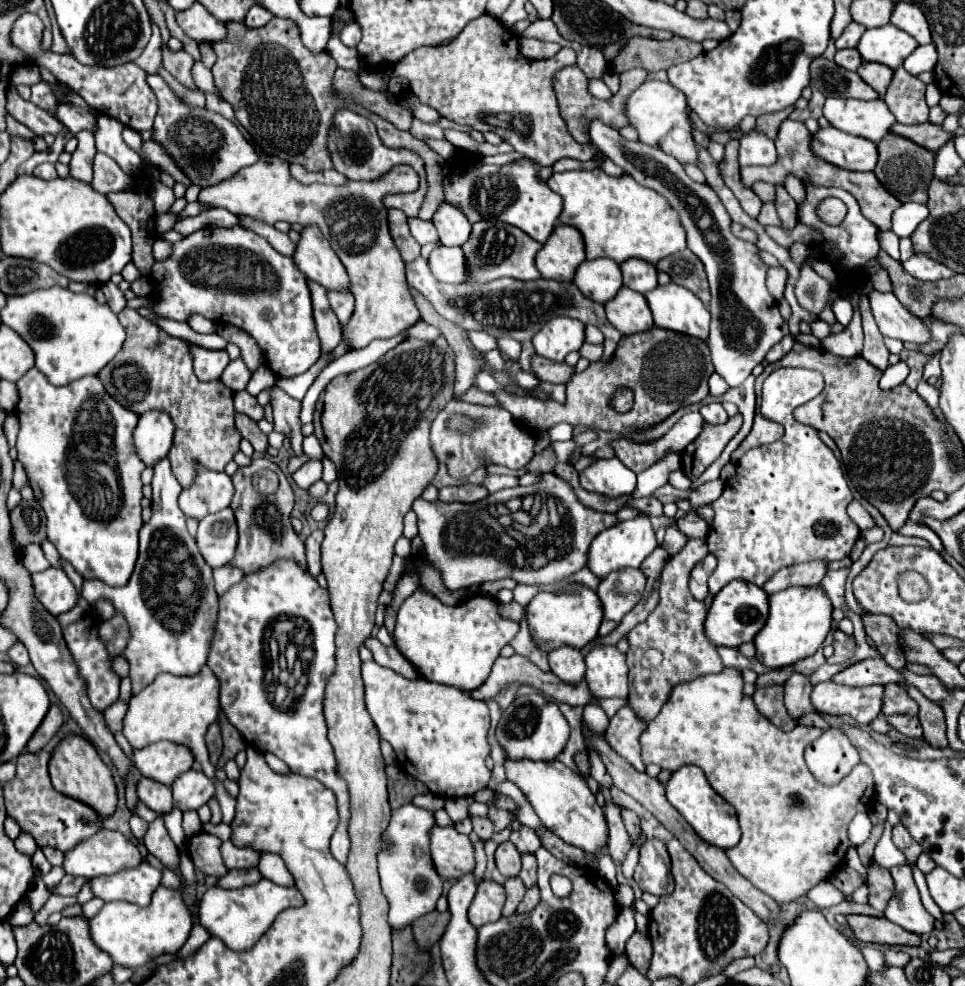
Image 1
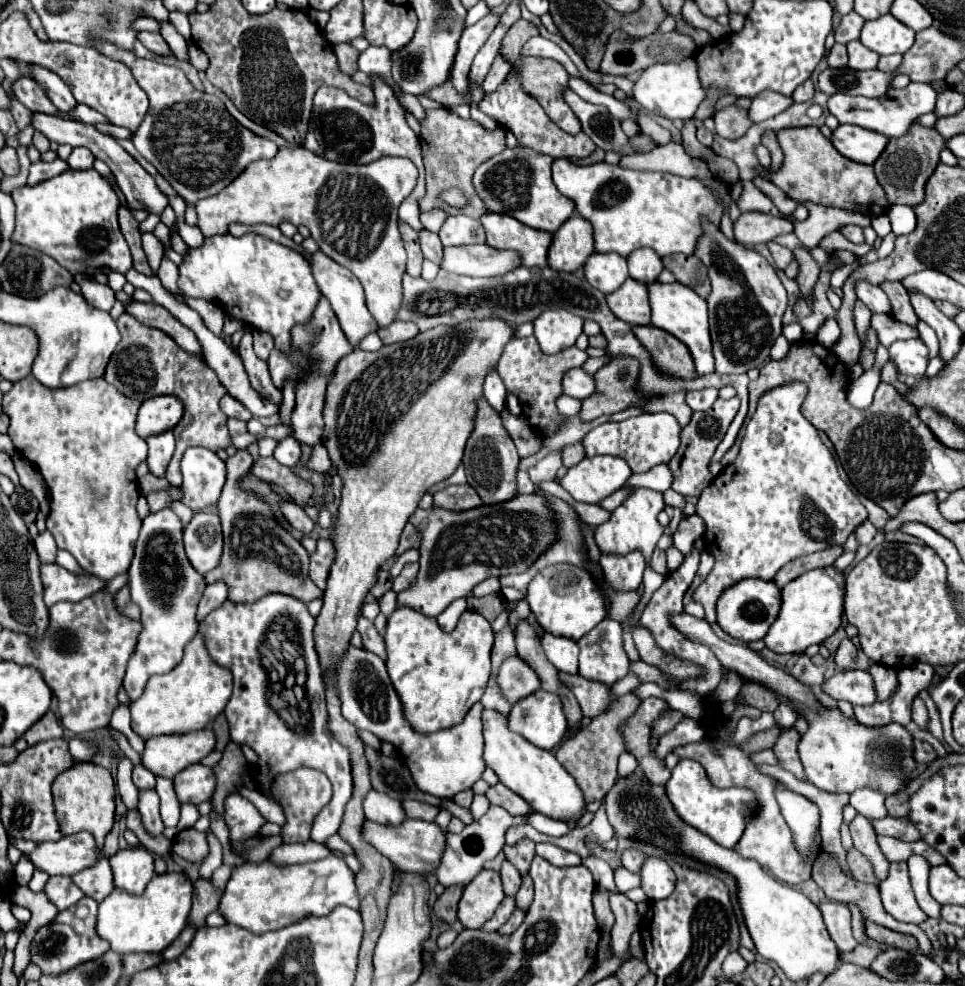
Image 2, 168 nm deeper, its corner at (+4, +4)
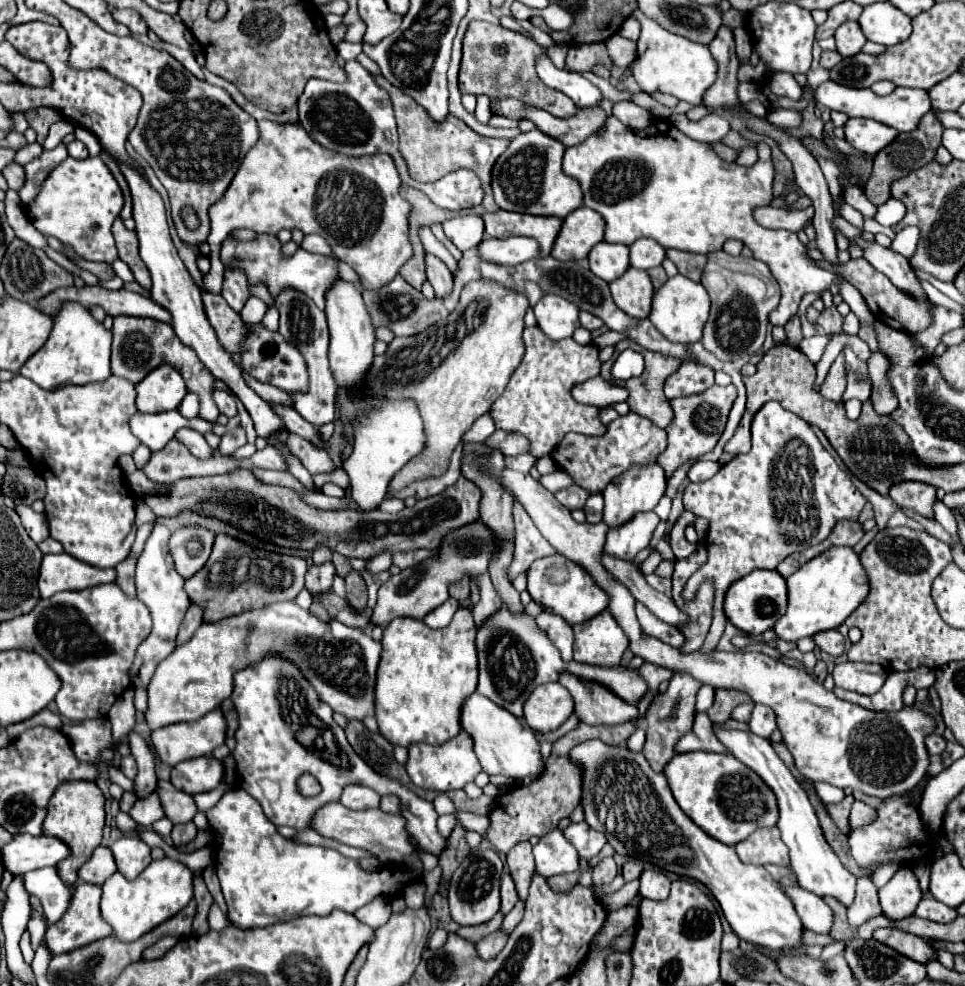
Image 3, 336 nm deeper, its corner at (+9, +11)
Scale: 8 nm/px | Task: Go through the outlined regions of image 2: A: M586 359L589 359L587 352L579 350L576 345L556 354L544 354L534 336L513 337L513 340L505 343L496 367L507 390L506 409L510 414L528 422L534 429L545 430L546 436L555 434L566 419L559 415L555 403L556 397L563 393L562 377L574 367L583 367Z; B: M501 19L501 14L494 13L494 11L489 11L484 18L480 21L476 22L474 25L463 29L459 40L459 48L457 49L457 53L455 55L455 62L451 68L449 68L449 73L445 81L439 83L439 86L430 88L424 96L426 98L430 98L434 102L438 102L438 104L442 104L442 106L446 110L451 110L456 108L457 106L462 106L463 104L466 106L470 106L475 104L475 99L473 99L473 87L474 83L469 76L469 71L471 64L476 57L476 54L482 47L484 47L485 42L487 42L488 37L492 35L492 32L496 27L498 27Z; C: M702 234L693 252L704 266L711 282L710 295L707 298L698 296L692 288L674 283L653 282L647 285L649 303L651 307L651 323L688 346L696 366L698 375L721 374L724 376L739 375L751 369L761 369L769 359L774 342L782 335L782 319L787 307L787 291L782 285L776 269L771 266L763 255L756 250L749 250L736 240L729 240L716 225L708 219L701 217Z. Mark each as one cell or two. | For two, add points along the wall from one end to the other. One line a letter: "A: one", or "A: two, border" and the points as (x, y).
A: one
B: two, border (452, 66), (452, 83), (460, 90), (463, 91), (466, 88), (466, 77), (468, 75)
C: two, border (706, 298), (708, 332), (716, 372)

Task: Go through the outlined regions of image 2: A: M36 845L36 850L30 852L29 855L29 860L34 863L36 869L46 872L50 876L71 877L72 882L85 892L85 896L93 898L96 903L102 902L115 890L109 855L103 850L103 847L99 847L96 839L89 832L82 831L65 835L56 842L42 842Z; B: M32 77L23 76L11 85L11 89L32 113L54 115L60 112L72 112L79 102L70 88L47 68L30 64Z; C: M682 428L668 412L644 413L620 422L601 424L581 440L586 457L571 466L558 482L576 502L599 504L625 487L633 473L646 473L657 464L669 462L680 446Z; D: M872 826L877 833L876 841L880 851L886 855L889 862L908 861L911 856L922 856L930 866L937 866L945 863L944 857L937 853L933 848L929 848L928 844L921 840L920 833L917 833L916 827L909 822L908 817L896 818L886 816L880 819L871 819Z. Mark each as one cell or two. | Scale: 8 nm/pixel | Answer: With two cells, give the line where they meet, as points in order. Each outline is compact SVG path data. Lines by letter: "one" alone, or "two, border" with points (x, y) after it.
A: two, border (108, 859), (104, 857), (89, 868), (77, 872), (71, 877)
B: two, border (32, 76), (45, 93), (57, 110)
C: two, border (586, 457), (597, 454), (615, 455), (620, 457), (633, 472)
D: two, border (877, 834), (888, 835), (904, 842), (913, 842), (920, 839)

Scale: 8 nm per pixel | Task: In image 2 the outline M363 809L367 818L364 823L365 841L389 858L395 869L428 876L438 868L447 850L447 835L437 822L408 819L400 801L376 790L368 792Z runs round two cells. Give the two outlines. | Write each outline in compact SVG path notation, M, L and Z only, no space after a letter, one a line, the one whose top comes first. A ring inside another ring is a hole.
M370 790L363 802L367 821L388 826L398 826L408 819L400 801L391 796Z
M407 819L398 826L377 824L372 821L364 823L364 839L374 846L380 854L392 861L395 869L403 872L413 872L431 875L440 865L444 851L447 850L447 835L435 821Z

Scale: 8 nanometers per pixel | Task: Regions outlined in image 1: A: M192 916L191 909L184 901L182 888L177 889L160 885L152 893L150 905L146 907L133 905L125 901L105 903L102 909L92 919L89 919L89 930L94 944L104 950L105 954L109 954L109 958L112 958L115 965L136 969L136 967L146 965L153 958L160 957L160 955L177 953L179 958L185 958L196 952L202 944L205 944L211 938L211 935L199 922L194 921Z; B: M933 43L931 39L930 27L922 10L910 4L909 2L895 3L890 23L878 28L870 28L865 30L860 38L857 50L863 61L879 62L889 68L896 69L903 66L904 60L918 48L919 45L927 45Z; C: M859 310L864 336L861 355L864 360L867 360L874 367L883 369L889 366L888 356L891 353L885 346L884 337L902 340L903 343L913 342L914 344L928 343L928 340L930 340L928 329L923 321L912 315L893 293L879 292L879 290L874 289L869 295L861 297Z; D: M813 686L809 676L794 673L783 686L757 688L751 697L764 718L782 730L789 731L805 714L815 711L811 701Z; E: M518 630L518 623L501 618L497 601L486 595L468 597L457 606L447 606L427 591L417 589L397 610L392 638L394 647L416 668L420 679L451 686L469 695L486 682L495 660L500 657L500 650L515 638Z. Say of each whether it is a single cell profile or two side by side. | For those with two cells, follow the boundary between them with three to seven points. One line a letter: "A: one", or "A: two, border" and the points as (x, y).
A: two, border (195, 921), (192, 924), (189, 935), (177, 953)
B: two, border (890, 23), (906, 31), (919, 44)
C: two, border (867, 295), (869, 308), (877, 328), (885, 336)
D: two, border (783, 686), (785, 709), (796, 721)
E: one

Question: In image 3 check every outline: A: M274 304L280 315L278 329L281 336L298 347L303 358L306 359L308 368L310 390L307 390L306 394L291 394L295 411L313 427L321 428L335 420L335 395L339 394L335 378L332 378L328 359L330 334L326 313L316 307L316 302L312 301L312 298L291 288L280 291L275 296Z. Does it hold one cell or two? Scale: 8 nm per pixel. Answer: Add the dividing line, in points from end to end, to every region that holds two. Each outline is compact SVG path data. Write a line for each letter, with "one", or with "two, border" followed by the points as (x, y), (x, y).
A: one

